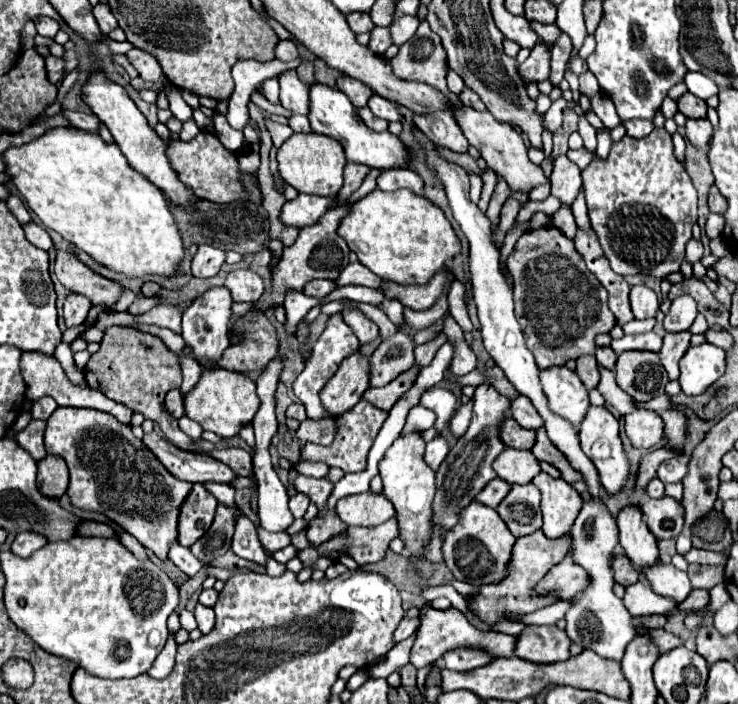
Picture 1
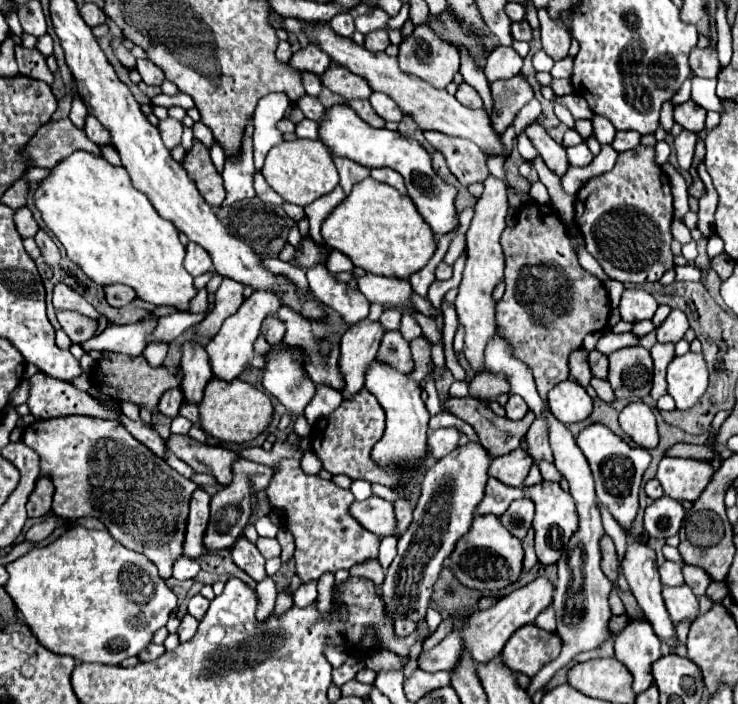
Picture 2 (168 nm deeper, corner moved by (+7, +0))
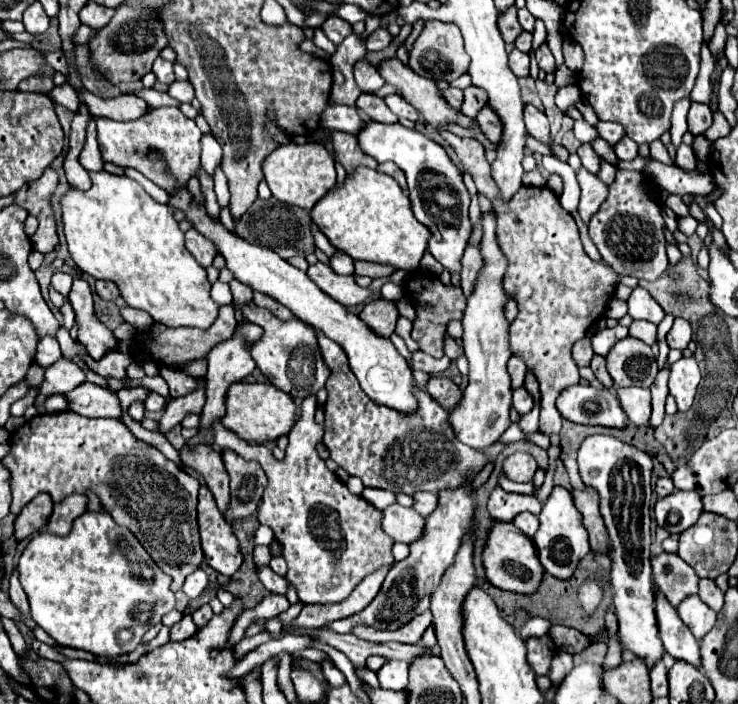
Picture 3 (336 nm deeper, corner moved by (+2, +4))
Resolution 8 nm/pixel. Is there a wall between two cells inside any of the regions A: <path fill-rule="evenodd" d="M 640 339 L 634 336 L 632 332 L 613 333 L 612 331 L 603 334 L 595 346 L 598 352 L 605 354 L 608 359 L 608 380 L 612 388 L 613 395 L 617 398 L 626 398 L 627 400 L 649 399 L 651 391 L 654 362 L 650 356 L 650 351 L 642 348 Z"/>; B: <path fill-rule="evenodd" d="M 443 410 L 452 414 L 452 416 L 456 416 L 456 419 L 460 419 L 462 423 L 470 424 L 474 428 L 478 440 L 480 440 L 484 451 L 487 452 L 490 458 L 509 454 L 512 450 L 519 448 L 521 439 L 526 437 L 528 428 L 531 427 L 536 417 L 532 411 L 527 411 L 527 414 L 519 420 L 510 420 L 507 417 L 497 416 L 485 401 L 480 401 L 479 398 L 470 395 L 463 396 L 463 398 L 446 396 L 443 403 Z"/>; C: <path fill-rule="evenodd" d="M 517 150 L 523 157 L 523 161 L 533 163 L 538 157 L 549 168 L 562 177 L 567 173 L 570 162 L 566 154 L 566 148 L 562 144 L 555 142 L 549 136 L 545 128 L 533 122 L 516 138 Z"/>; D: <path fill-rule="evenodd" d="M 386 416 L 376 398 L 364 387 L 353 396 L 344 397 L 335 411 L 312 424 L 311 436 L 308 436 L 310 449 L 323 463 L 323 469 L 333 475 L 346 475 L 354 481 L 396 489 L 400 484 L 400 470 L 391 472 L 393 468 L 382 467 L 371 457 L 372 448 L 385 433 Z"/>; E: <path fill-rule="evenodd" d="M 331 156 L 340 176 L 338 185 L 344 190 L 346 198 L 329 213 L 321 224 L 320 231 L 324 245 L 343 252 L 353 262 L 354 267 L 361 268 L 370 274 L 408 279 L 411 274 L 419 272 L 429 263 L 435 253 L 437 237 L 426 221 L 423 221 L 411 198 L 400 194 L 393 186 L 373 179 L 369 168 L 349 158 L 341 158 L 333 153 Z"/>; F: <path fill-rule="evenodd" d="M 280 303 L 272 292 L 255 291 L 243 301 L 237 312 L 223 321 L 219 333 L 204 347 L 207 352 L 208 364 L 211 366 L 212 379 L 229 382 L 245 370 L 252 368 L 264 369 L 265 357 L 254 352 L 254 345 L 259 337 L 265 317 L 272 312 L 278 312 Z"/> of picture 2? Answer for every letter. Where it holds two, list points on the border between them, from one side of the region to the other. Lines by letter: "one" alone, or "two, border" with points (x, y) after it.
A: two, border (638, 345), (626, 345), (606, 355)
B: one
C: two, border (523, 130), (526, 138), (540, 156)
D: one
E: two, border (369, 175), (360, 179), (347, 195)
F: one

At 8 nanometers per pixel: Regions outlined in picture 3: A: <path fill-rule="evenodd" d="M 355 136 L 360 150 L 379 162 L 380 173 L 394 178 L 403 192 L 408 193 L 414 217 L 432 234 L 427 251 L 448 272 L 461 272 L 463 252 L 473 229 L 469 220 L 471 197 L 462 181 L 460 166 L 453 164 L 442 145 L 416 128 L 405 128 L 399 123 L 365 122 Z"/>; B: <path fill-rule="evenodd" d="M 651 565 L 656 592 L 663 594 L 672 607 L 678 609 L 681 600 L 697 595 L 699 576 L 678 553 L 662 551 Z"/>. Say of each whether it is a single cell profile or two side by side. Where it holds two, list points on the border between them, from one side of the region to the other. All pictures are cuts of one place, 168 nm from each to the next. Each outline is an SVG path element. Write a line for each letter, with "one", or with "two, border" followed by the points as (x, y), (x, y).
A: two, border (379, 163), (391, 161), (404, 174), (406, 190), (408, 192)
B: one

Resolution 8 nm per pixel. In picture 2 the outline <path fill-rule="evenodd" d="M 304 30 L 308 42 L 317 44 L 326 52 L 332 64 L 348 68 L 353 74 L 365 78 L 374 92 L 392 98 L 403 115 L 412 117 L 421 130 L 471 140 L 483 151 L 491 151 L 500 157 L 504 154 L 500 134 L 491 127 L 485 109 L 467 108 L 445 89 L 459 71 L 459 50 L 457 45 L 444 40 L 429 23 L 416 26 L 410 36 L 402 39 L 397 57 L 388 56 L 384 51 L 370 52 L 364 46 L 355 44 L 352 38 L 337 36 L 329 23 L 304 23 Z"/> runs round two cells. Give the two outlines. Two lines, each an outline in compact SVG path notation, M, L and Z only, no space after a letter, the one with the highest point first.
M304 23L304 32L309 43L317 44L331 57L332 64L344 66L358 76L365 78L374 92L381 92L399 106L403 115L412 117L423 131L440 132L449 137L471 140L483 151L491 151L493 155L502 157L504 146L500 142L500 134L491 127L491 120L485 109L473 109L463 106L454 95L446 89L431 86L424 80L407 74L399 68L398 59L388 56L384 51L373 53L353 42L352 38L335 35L329 23L309 25Z
M429 23L416 26L413 33L403 38L398 46L399 53L396 59L398 59L399 68L407 74L417 76L435 88L445 89L450 82L453 82L453 76L459 71L458 46L444 40Z

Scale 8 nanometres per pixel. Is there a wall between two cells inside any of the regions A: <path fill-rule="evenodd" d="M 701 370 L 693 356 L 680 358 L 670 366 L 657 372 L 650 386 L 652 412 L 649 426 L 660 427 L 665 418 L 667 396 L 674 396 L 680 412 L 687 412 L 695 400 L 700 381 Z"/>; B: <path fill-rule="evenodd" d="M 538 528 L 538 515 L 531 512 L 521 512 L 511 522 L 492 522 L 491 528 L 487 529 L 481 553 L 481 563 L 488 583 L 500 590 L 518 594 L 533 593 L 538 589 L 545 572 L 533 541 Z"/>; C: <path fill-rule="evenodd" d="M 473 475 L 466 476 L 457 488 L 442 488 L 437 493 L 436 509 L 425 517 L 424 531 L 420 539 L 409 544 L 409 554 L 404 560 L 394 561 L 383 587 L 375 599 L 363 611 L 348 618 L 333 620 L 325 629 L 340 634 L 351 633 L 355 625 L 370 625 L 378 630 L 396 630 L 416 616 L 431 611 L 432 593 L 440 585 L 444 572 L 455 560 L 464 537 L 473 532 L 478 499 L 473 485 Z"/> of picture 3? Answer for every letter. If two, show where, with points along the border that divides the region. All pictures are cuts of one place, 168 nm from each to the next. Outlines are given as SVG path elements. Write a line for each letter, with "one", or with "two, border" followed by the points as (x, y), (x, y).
A: two, border (669, 366), (667, 382), (669, 394)
B: two, border (511, 523), (522, 531), (532, 539)
C: one

